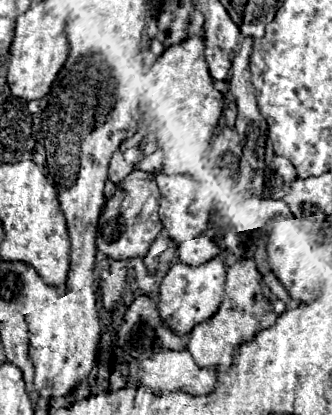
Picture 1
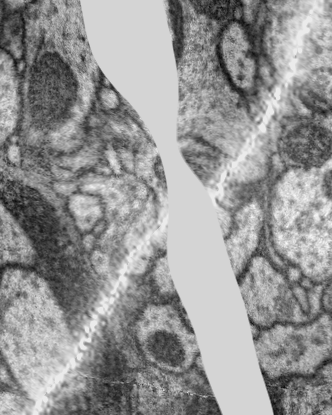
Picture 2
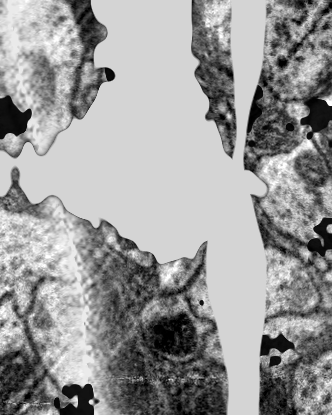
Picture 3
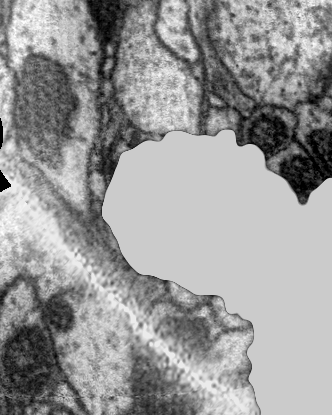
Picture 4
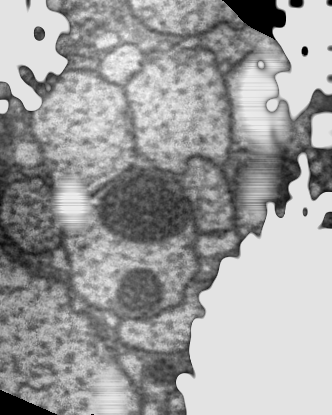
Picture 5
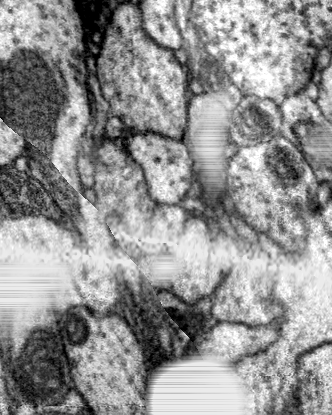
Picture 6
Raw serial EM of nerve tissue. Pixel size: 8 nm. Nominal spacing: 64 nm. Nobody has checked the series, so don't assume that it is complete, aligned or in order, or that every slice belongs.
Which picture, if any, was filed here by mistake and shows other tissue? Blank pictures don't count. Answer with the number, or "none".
5

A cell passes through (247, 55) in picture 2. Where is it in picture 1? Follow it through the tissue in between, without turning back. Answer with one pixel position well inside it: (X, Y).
(223, 39)

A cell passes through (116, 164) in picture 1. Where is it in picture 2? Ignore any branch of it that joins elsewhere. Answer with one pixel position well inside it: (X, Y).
(88, 216)

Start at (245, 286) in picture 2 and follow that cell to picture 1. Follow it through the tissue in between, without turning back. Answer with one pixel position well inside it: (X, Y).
(245, 311)

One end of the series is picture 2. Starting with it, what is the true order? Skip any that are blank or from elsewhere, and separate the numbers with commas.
2, 3, 4, 6, 1

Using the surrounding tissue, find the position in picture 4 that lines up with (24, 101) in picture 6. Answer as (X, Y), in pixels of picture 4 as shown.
(38, 111)

